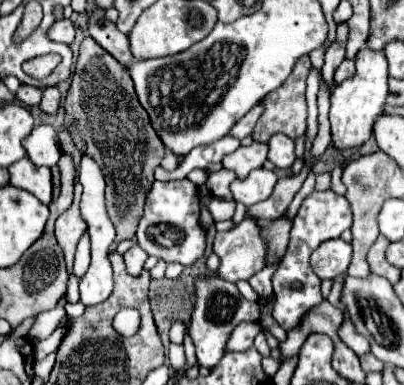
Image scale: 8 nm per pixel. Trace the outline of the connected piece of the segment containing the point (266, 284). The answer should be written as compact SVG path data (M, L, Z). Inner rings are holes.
M279 260L271 262L249 279L249 284L258 294L259 299L267 299L272 296L272 276L279 266Z

